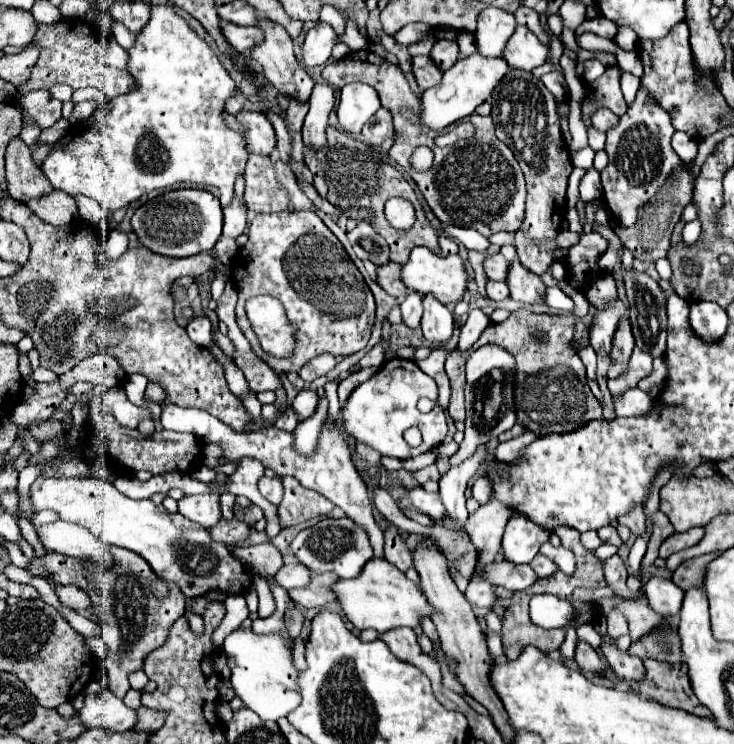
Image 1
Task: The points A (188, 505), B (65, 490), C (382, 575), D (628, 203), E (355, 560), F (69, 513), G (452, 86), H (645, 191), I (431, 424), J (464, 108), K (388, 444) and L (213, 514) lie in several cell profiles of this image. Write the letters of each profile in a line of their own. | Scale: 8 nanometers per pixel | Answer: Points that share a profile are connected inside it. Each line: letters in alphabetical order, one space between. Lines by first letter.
A L
B F
C
D H
E
G J
I K

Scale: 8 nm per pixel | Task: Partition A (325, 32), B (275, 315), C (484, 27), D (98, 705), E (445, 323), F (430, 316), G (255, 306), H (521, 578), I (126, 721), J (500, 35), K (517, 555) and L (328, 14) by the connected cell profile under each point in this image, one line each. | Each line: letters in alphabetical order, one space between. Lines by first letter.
A
B G
C J
D I
E F
H
K
L

